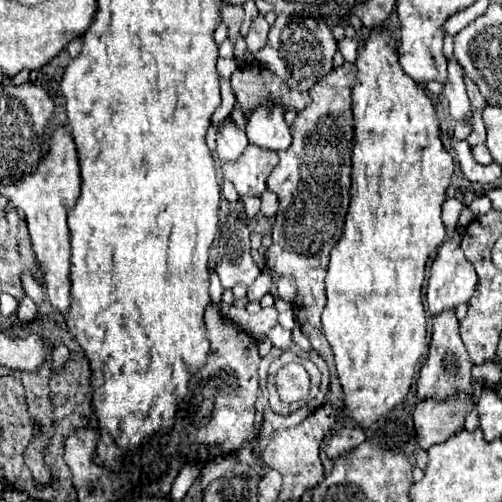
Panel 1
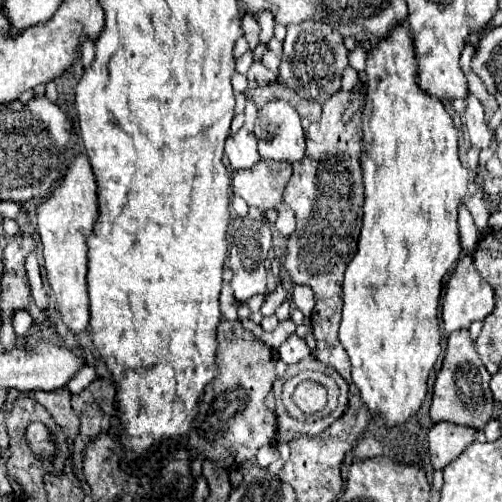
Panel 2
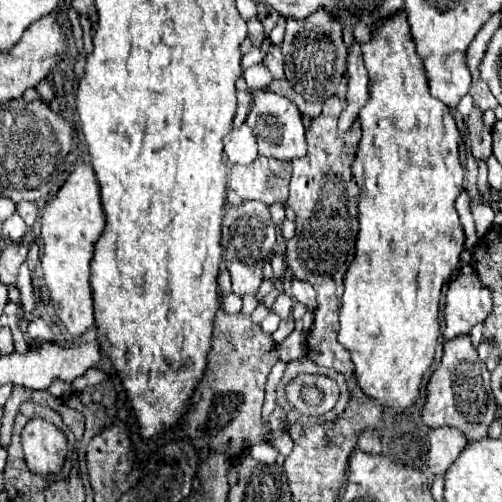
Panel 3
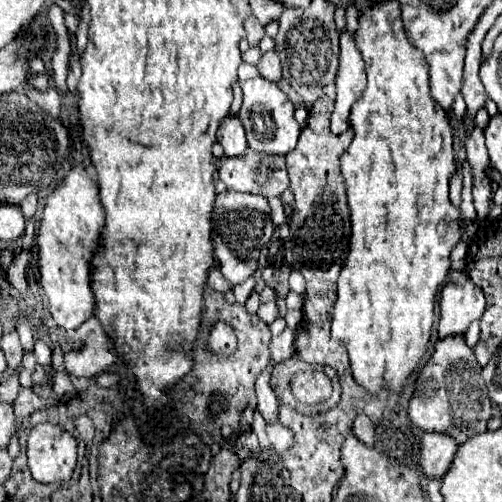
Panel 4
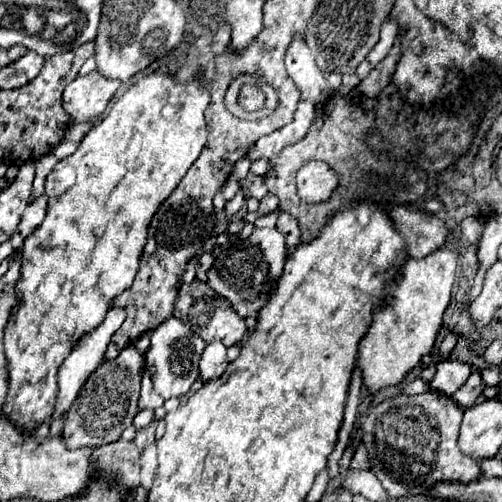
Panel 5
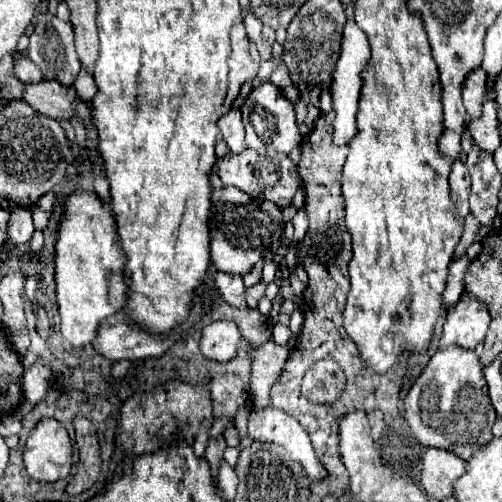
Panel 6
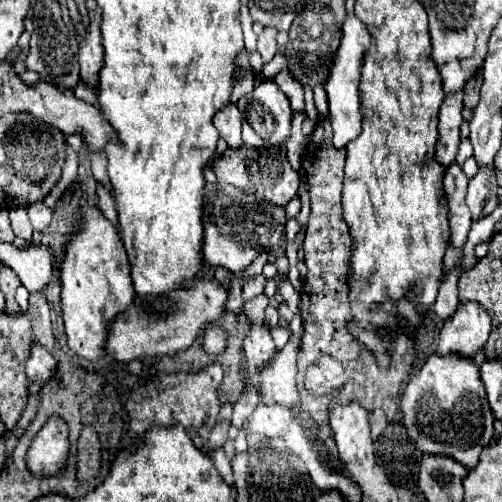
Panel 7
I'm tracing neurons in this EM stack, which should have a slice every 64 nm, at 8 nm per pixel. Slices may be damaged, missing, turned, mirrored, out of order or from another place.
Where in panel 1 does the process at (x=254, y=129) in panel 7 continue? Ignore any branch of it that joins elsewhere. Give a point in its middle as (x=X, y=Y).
(x=266, y=128)

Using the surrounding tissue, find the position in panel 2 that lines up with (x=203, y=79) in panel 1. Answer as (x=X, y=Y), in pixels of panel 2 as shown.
(x=217, y=95)

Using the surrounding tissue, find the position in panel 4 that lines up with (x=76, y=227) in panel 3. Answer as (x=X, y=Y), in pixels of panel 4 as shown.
(x=70, y=223)

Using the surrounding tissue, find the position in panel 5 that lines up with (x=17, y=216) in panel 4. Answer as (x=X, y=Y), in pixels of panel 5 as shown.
(x=441, y=381)

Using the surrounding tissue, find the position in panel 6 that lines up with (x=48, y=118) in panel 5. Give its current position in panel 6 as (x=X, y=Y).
(x=492, y=279)

